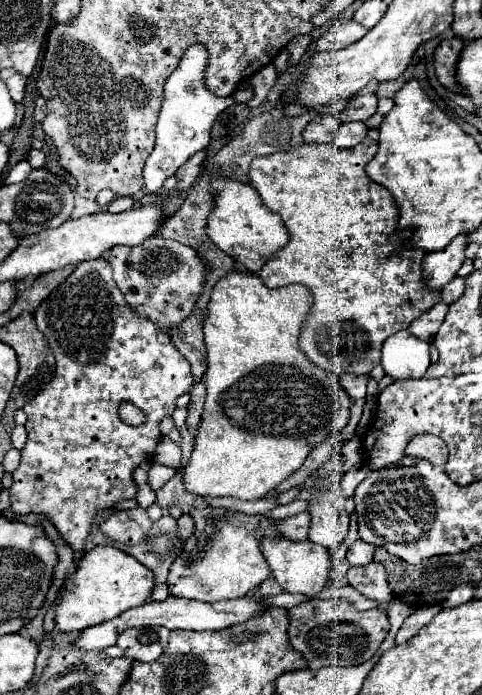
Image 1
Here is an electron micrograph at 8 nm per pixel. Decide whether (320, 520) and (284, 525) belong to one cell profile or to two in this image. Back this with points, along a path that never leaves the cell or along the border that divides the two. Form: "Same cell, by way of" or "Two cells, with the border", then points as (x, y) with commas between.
Two cells, with the border (308, 512), (311, 516), (310, 536), (308, 536), (308, 540)

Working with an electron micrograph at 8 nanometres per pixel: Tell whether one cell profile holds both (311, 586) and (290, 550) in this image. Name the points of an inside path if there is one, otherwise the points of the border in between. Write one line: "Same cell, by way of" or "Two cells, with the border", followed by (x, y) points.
Same cell, by way of (308, 568)

